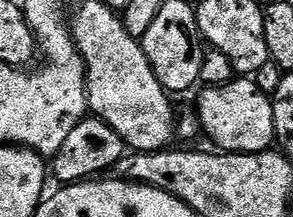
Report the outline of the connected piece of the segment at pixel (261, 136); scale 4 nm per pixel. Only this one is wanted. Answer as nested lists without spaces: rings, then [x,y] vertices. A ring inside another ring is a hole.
[[[234,77],[220,87],[204,87],[196,99],[194,114],[201,132],[208,134],[213,148],[224,153],[249,155],[267,151],[276,139],[272,99],[258,89],[255,78]]]

